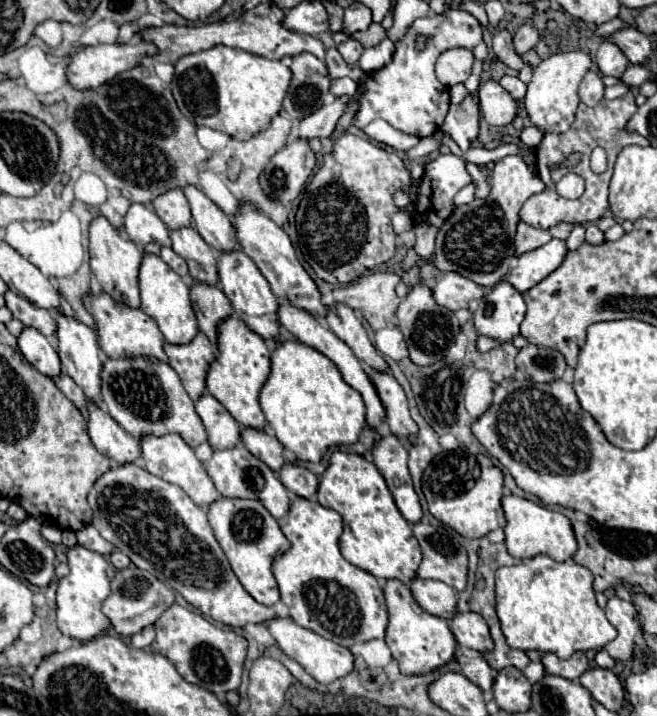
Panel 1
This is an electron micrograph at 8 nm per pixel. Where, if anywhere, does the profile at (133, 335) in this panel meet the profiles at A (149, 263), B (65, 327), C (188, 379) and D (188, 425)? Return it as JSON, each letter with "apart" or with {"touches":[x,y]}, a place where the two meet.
{"A":{"touches":[154,321]},"B":{"touches":[99,344]},"C":{"touches":[165,352]},"D":{"touches":[136,356]}}

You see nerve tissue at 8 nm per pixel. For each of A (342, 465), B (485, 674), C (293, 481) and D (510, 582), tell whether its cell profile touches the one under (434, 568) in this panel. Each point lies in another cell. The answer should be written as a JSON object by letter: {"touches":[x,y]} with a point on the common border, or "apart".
{"A":{"touches":[420,549]},"B":"apart","C":"apart","D":"apart"}

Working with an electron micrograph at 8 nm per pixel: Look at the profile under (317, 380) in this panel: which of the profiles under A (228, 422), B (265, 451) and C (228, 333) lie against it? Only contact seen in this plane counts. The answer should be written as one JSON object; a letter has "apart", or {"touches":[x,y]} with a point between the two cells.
{"A":"apart","B":{"touches":[276,438]},"C":{"touches":[260,392]}}

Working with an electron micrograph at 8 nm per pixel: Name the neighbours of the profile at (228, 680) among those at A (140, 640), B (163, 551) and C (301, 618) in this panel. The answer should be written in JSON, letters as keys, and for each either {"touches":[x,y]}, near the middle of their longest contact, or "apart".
{"A":{"touches":[154,636]},"B":{"touches":[208,617]},"C":"apart"}

